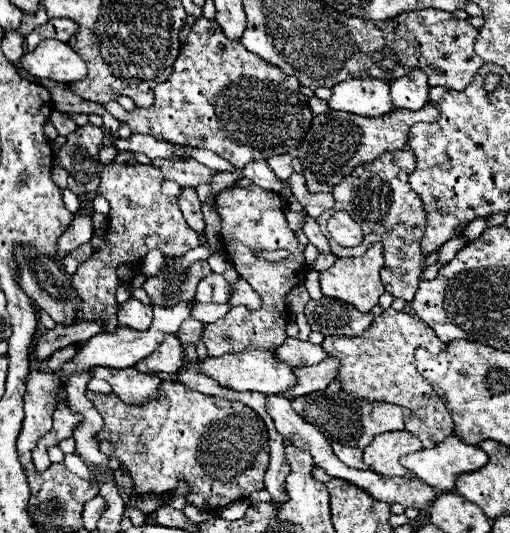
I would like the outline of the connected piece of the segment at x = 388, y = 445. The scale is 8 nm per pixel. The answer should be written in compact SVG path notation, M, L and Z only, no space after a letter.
M402 430L402 432L390 432L390 434L378 434L366 448L364 448L364 462L380 472L382 476L404 476L410 478L414 474L410 474L410 470L402 468L400 464L400 456L408 454L408 452L416 452L420 450L422 444L420 440Z

